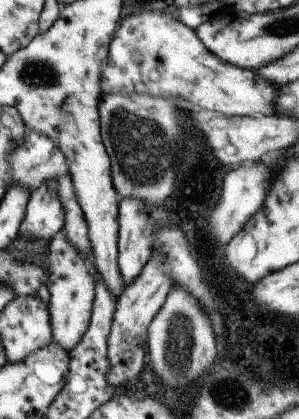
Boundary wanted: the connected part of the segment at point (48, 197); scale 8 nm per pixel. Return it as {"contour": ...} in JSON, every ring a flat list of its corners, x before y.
{"contour":[[43,183,29,197,19,236,28,241,51,241,63,228,64,210,55,196,55,183]]}

